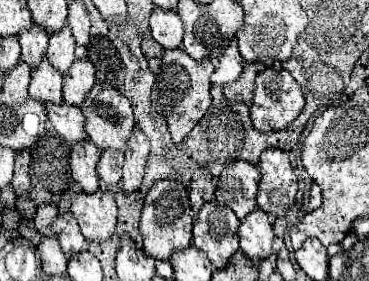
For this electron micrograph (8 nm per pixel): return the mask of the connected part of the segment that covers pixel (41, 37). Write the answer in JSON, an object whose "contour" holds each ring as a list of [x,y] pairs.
{"contour":[[[32,25],[30,31],[22,31],[18,35],[20,45],[22,45],[22,61],[28,63],[32,69],[38,67],[38,63],[42,61],[46,47],[48,47],[48,35],[44,29],[40,29],[38,25]]]}

